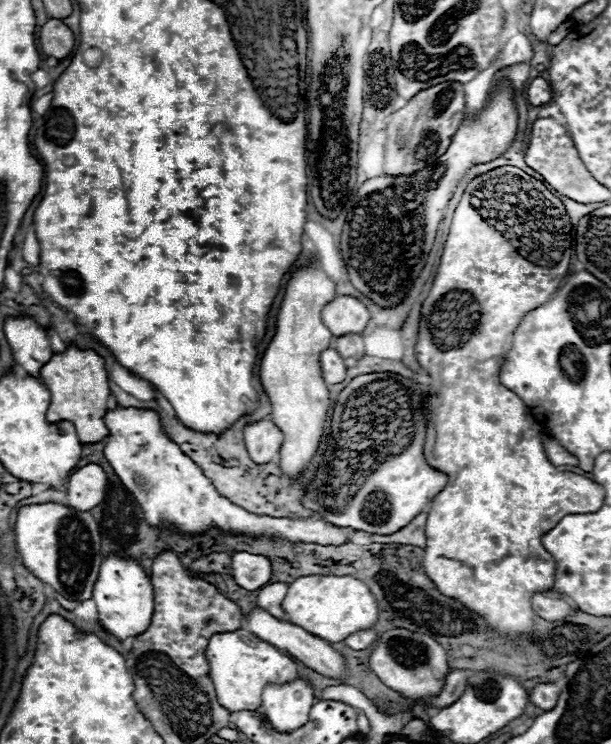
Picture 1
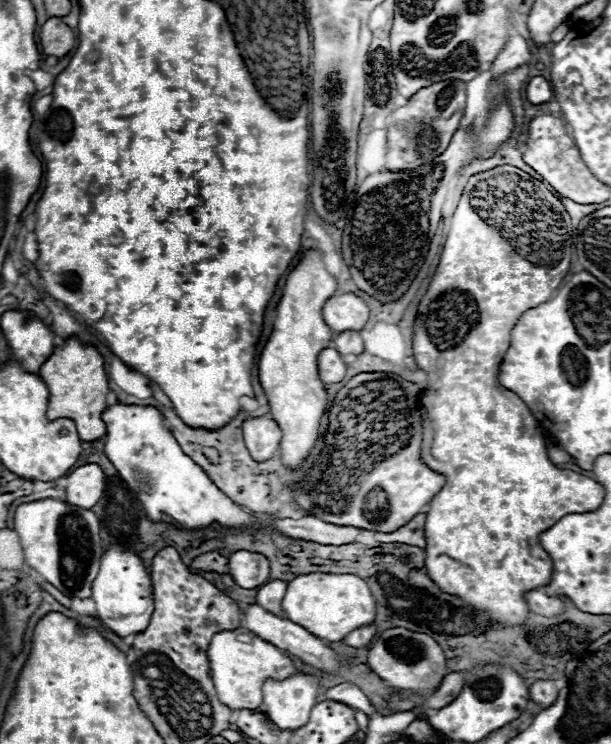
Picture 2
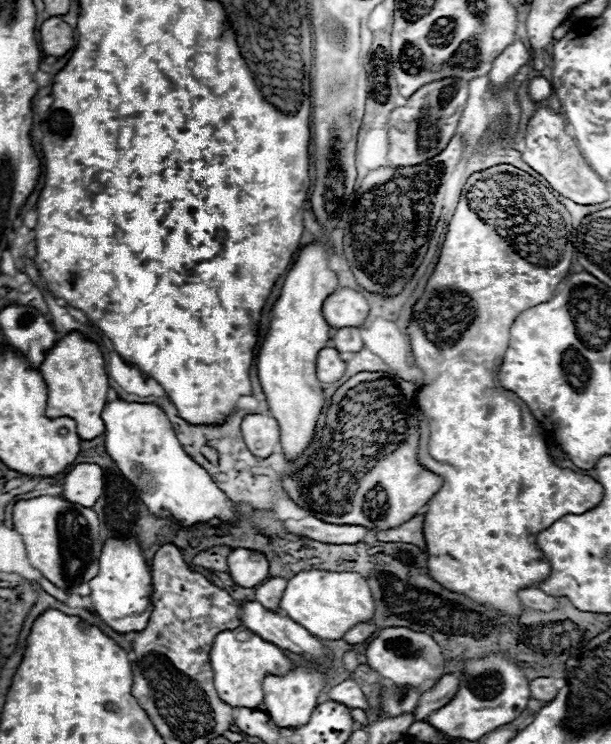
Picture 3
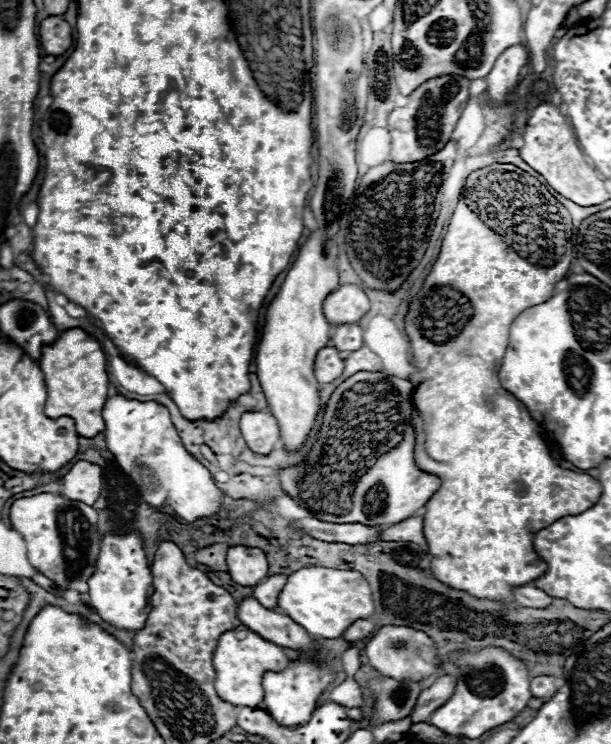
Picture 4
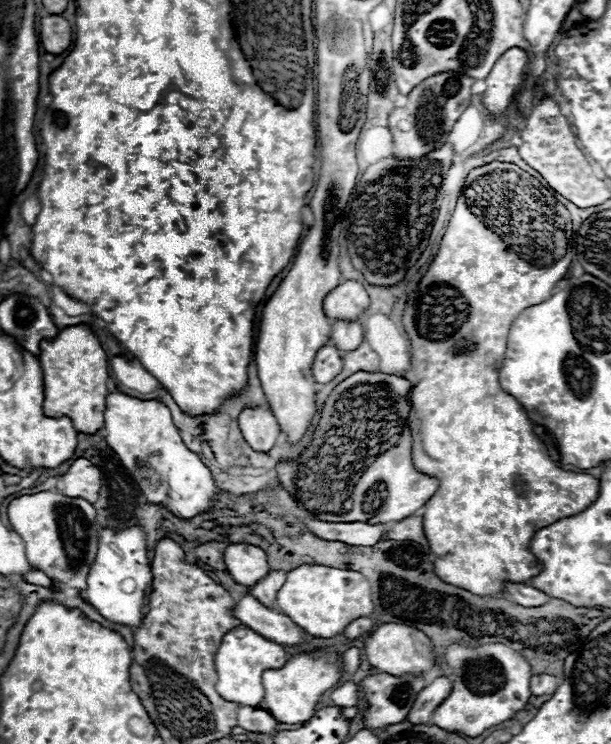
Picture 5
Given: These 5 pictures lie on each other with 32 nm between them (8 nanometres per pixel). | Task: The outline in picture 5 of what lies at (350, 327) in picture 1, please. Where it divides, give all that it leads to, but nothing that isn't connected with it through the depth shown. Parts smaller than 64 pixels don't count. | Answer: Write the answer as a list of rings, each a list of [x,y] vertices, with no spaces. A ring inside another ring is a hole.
[[[342,282],[338,288],[328,292],[324,300],[324,312],[326,316],[336,320],[358,320],[358,316],[370,306],[370,298],[364,290],[362,282]]]

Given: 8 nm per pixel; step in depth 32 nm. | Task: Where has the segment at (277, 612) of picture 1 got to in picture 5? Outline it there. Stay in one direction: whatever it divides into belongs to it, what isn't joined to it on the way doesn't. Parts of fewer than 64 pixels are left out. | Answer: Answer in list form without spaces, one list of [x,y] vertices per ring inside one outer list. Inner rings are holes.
[[[270,572],[268,576],[264,576],[260,582],[256,582],[250,588],[250,594],[262,602],[266,608],[274,608],[276,604],[276,594],[282,588],[282,584],[286,582],[286,572]]]

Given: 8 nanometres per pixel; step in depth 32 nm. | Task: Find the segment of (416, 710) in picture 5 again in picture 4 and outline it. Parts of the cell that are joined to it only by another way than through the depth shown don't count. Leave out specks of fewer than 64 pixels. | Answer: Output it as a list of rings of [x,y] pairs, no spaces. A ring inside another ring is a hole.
[[[440,676],[430,688],[426,688],[418,696],[418,704],[414,706],[412,722],[428,722],[430,714],[440,708],[456,690],[456,678],[454,676]]]

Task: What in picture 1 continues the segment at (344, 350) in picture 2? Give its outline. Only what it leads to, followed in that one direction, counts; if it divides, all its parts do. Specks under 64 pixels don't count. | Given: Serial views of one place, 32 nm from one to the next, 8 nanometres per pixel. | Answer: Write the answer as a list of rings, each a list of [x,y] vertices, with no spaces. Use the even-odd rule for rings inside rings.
[[[350,334],[350,336],[340,336],[336,338],[336,350],[342,358],[354,358],[360,360],[364,356],[364,342],[360,334]]]

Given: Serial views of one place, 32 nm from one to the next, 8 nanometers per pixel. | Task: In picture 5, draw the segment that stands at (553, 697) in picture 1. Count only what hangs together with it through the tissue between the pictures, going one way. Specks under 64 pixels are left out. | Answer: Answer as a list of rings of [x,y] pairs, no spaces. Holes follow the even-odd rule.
[[[540,674],[540,676],[532,676],[530,678],[530,690],[534,696],[552,696],[556,692],[556,676],[550,674]]]

